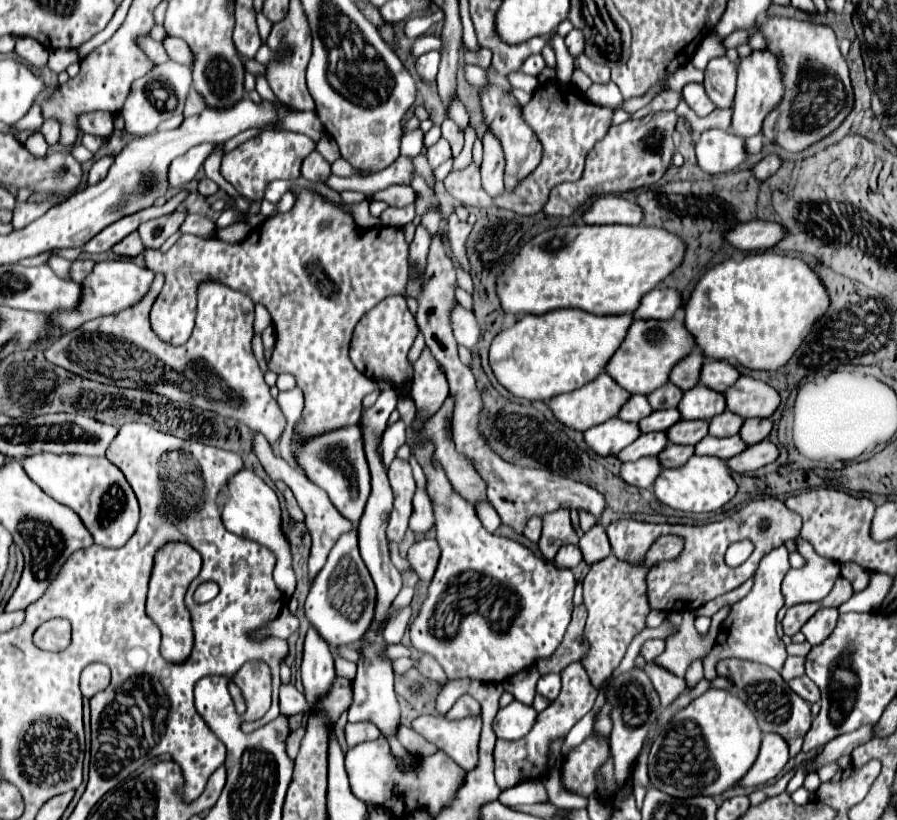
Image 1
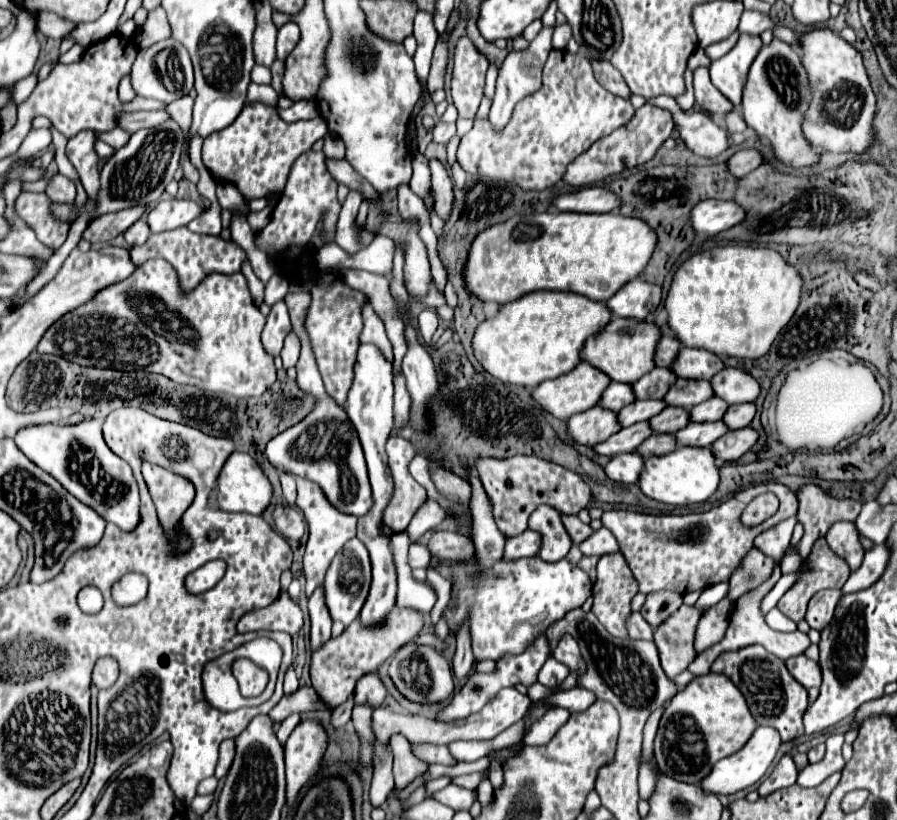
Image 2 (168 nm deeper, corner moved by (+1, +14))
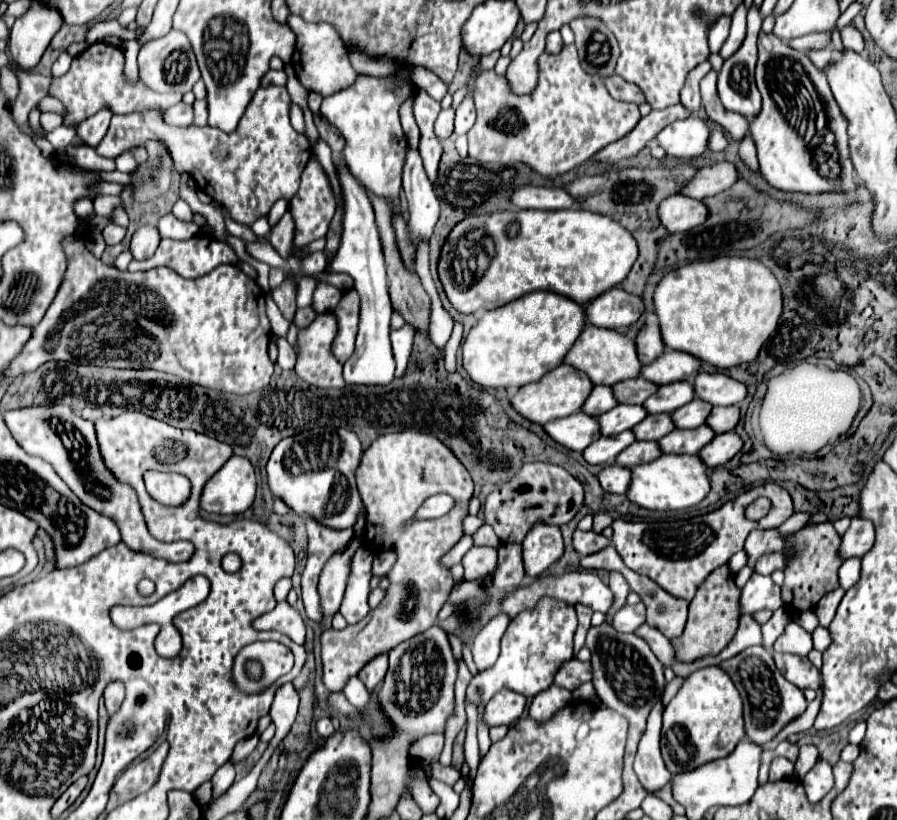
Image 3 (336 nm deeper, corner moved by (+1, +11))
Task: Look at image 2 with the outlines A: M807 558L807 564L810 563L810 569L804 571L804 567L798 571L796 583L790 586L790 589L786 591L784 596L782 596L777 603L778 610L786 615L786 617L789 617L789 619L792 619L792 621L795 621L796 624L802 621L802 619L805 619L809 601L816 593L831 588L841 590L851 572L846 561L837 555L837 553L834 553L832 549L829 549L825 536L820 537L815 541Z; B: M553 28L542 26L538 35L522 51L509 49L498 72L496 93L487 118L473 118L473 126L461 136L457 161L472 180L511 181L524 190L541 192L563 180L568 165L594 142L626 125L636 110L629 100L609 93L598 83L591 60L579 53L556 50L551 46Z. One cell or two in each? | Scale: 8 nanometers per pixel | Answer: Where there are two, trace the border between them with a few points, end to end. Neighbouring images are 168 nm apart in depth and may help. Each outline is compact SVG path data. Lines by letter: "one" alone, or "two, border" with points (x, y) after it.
A: one
B: two, border (551, 47), (542, 68), (540, 86), (513, 107), (503, 127), (495, 128), (488, 117)

